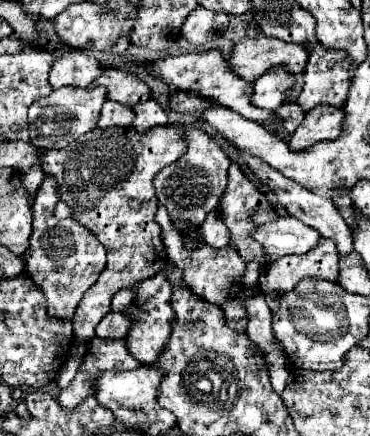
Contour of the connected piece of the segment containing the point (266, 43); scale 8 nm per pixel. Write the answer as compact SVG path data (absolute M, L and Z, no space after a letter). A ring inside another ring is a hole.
M257 35L255 39L243 37L237 41L233 55L229 57L229 65L243 79L255 81L273 65L285 65L287 71L301 73L307 65L307 59L309 51L307 47L299 47L299 43Z

